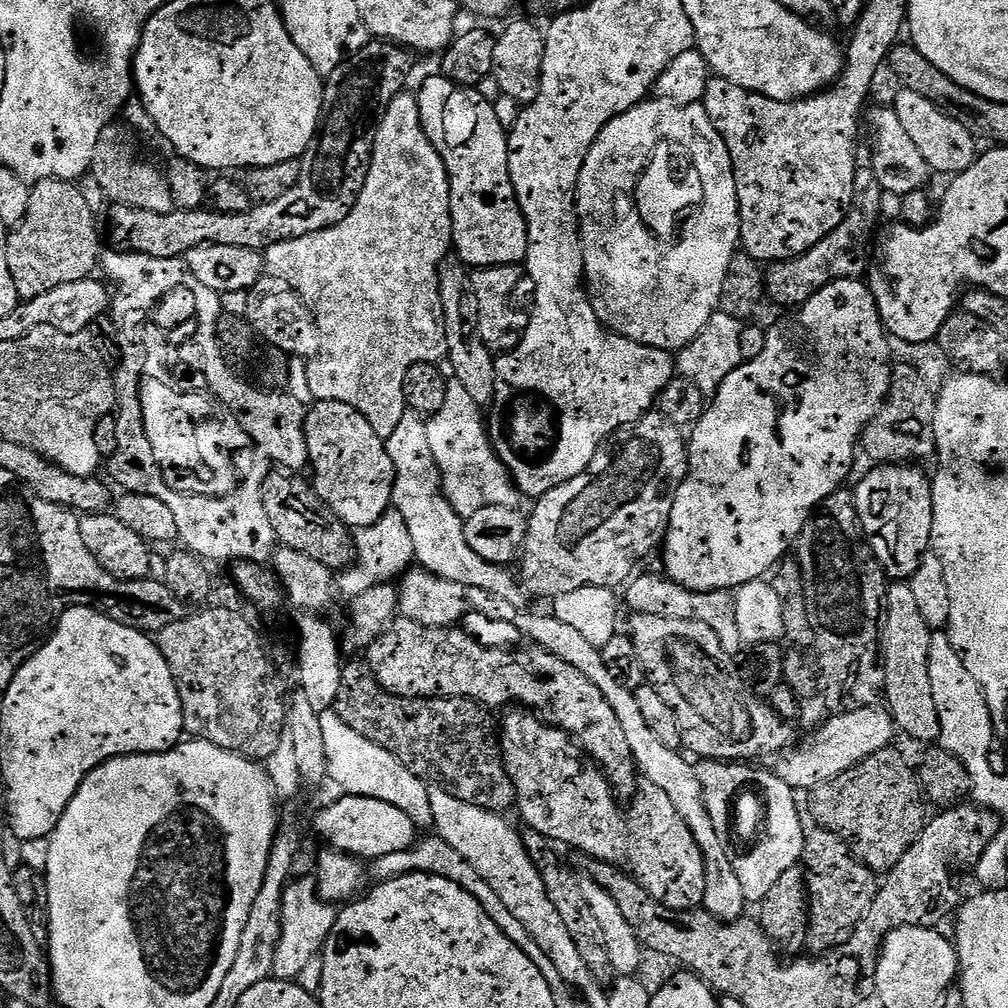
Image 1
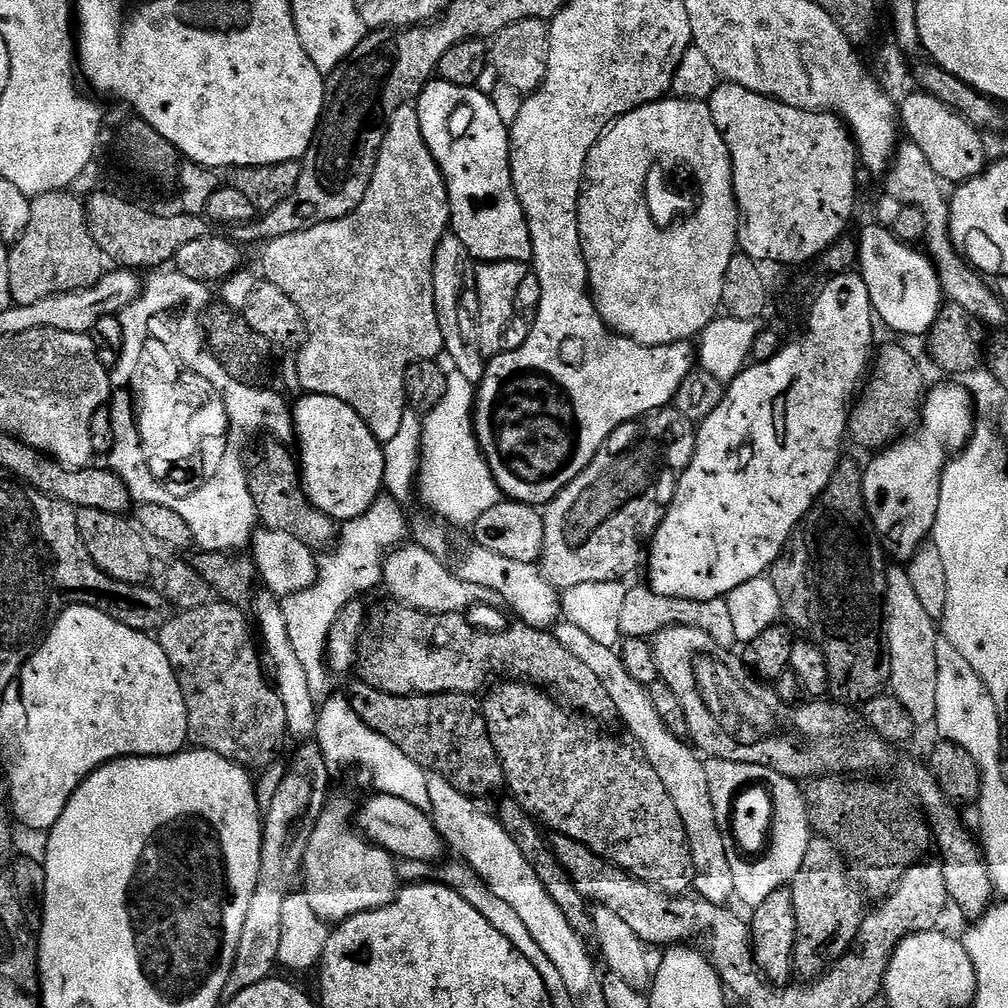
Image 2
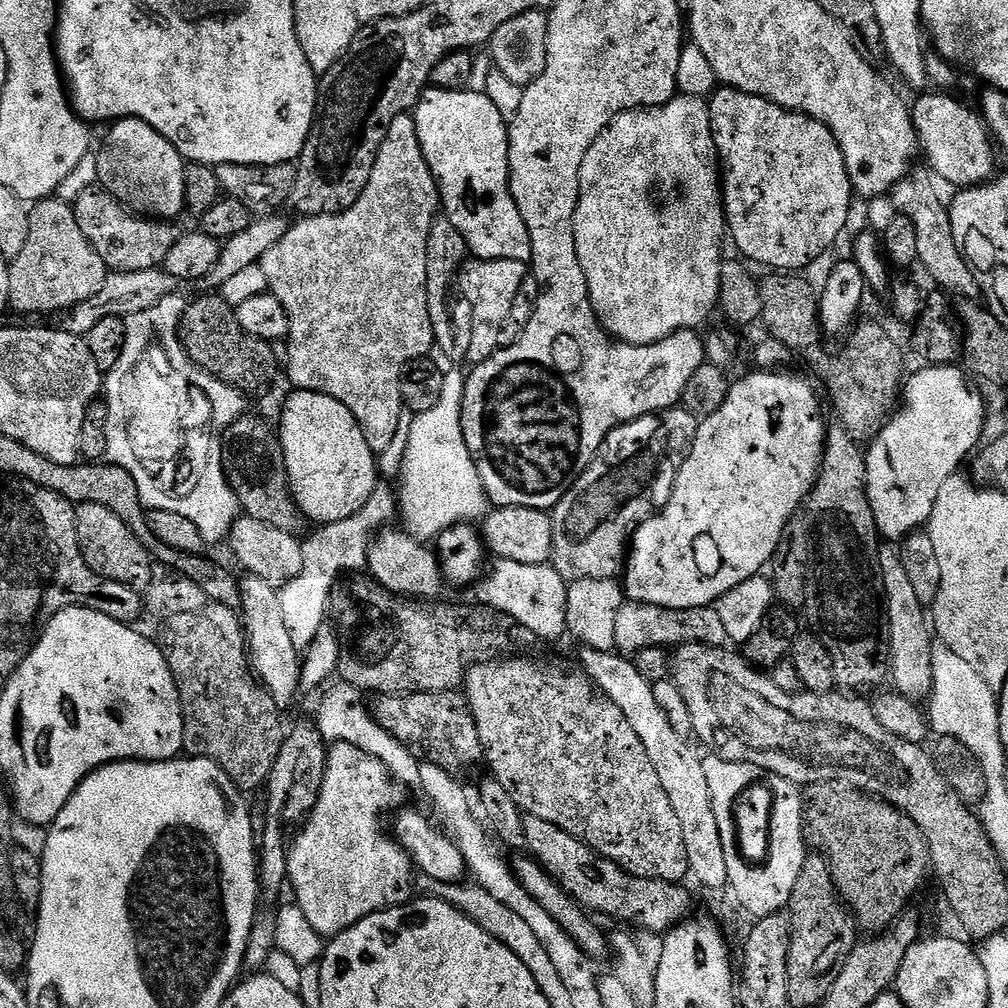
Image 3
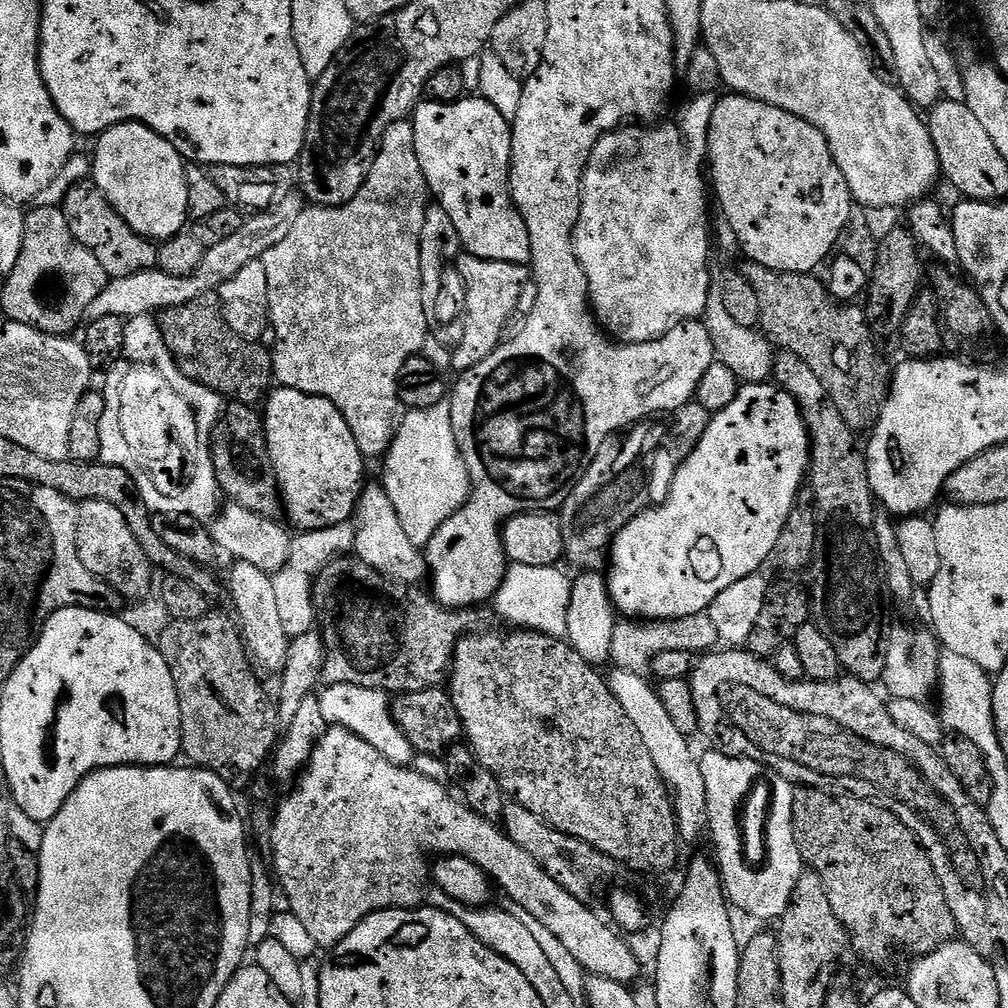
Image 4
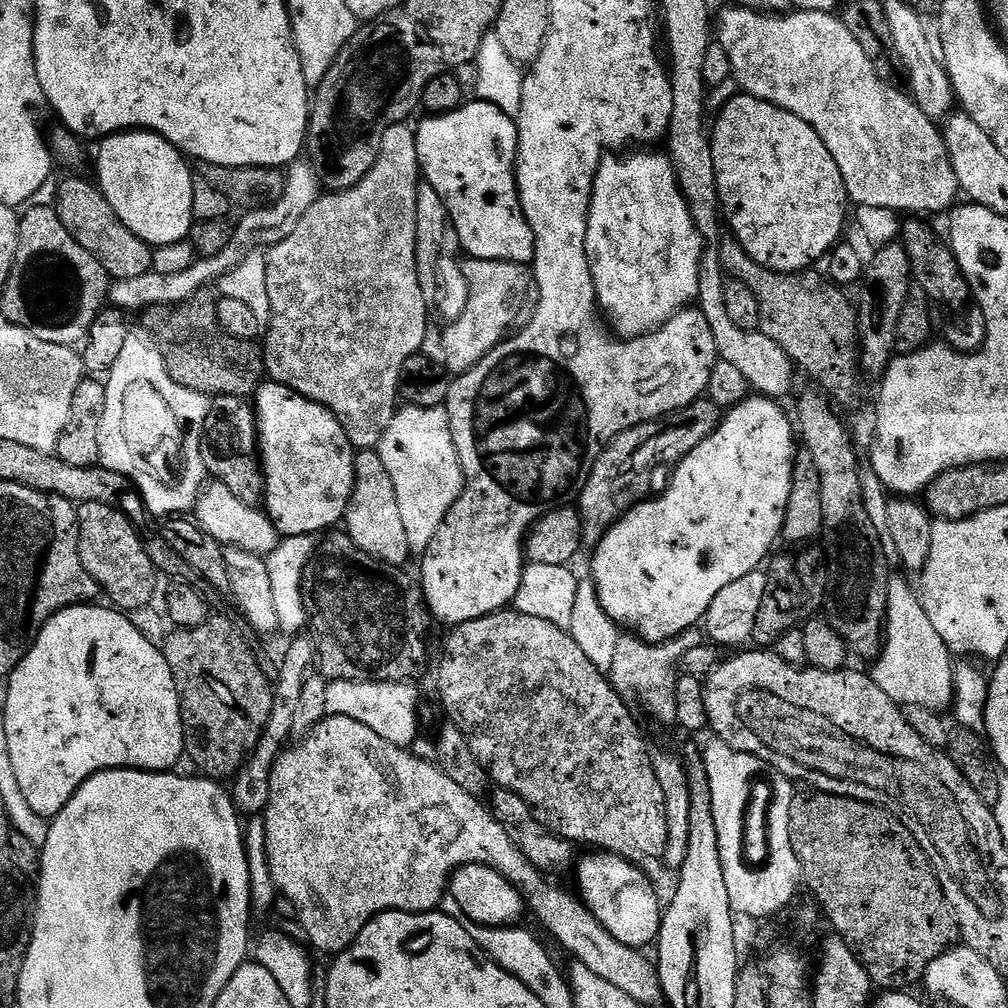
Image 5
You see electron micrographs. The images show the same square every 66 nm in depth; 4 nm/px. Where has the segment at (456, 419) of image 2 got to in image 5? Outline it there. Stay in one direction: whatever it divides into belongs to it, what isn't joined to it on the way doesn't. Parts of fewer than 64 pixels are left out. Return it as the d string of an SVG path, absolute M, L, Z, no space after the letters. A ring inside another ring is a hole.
M401 407L378 451L390 474L390 482L394 482L394 494L398 494L398 510L402 513L402 526L406 526L410 550L422 554L464 489L464 471L454 446L447 407Z

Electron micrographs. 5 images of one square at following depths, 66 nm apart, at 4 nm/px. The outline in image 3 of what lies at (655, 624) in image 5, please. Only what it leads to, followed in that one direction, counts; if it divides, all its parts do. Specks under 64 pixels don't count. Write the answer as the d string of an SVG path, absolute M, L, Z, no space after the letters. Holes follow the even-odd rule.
M756 370L753 376L744 376L740 381L733 383L728 389L726 402L714 414L703 417L695 429L690 441L692 449L672 484L672 497L668 505L661 510L660 516L653 514L640 525L632 534L630 551L626 557L626 571L622 576L622 587L627 599L634 604L649 604L650 606L662 606L674 610L686 610L687 608L706 608L715 605L721 596L725 596L734 586L749 580L751 576L759 576L769 567L772 555L776 553L778 542L782 538L784 528L788 521L801 511L802 505L807 501L808 494L816 482L816 476L820 472L820 460L824 457L824 437L826 435L826 423L820 417L820 396L816 388L804 376L795 376L792 370Z

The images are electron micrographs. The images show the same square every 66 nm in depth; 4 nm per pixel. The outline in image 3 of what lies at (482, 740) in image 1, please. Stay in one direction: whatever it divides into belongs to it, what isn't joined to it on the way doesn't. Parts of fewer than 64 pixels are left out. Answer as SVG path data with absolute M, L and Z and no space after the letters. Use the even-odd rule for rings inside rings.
M463 691L409 692L381 695L374 707L377 724L386 730L410 754L425 764L433 764L451 774L468 772L484 760L484 747L478 738L478 726Z

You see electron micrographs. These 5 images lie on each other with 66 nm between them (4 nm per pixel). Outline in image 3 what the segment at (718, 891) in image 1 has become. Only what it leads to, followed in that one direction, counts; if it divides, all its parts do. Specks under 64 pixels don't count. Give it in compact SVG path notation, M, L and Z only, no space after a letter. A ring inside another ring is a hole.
M584 648L581 653L580 662L588 676L623 711L634 732L642 739L650 760L654 762L655 772L667 792L674 816L681 823L691 879L694 878L707 891L722 888L728 884L726 856L718 831L718 820L714 817L713 804L710 802L703 759L687 745L685 737L674 733L666 714L662 713L654 699L653 683L642 678L631 659L613 651L596 651L593 648Z

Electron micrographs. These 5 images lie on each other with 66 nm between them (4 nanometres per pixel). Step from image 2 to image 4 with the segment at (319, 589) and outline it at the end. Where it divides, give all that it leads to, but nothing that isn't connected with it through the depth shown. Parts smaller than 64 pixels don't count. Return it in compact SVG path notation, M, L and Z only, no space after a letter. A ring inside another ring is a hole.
M349 522L330 526L313 532L300 532L293 539L290 558L282 570L272 576L274 594L278 601L278 611L282 617L282 630L289 638L313 631L317 623L316 608L312 604L312 585L326 565L337 558L344 558L355 549L356 524Z

